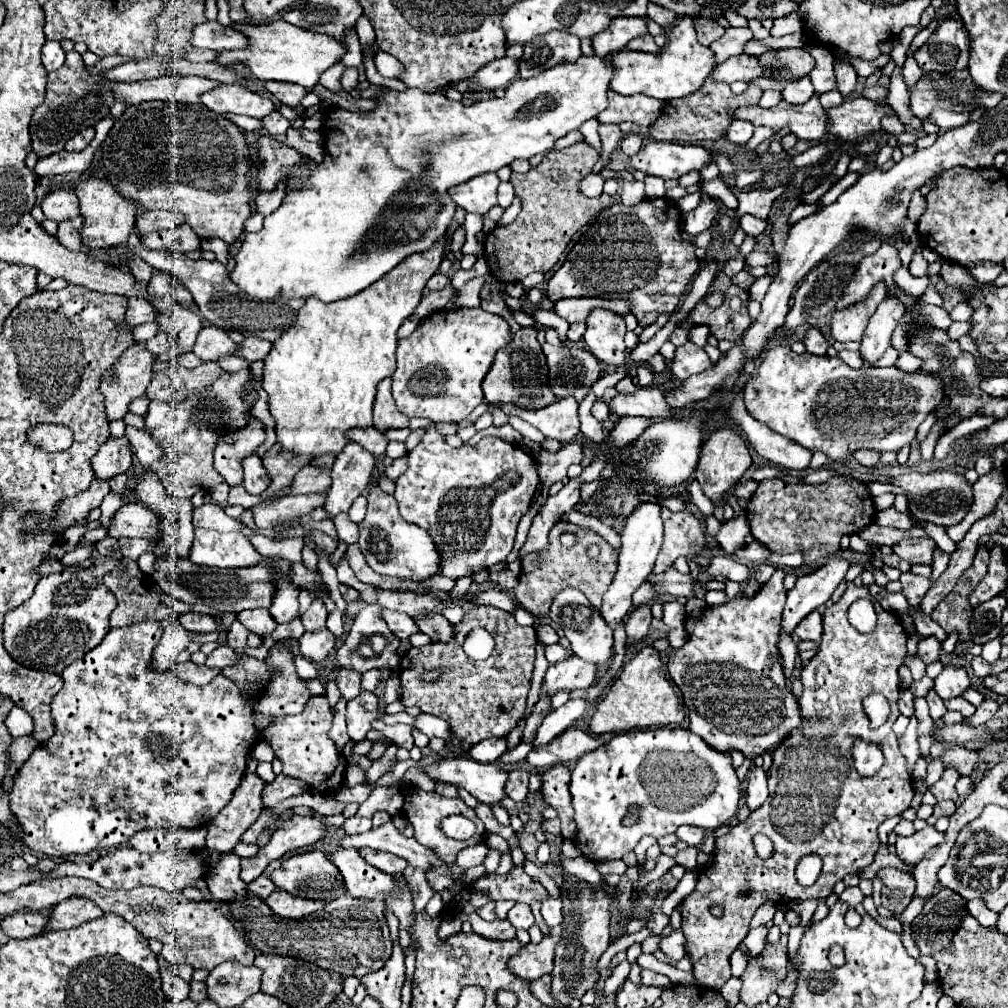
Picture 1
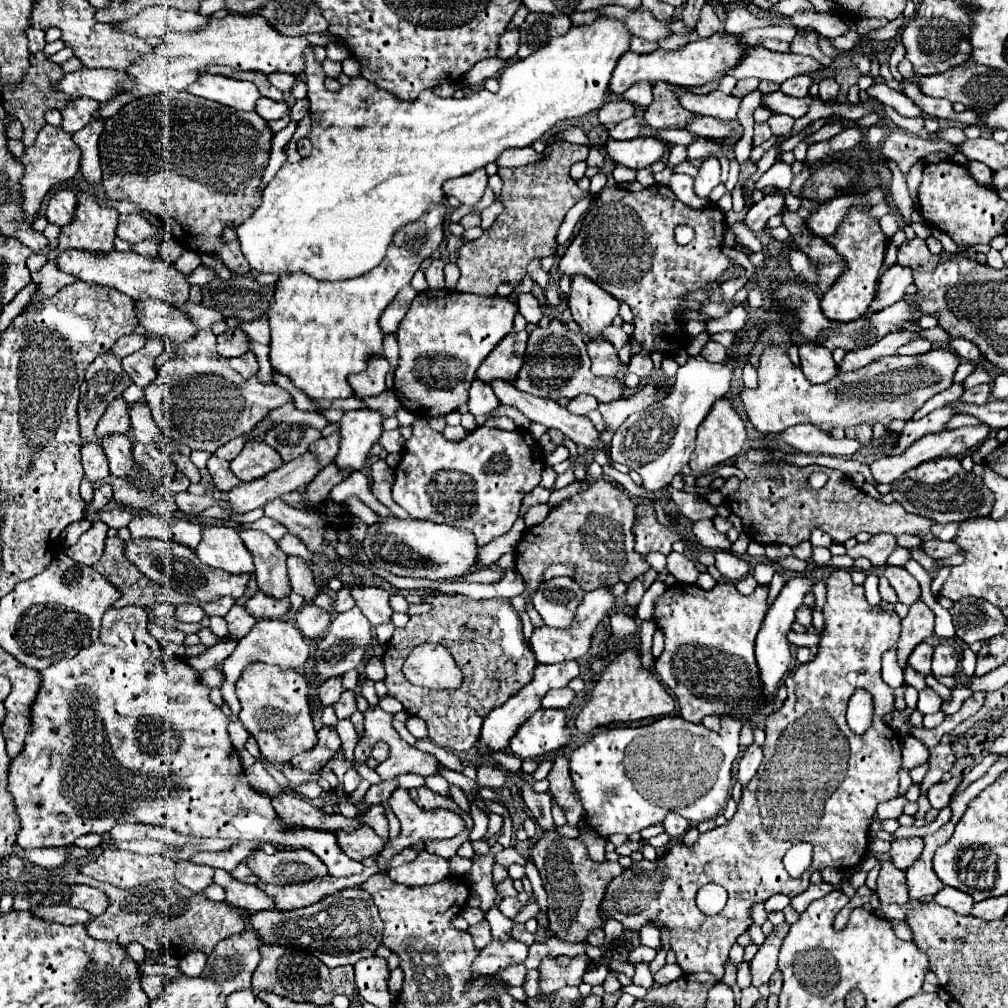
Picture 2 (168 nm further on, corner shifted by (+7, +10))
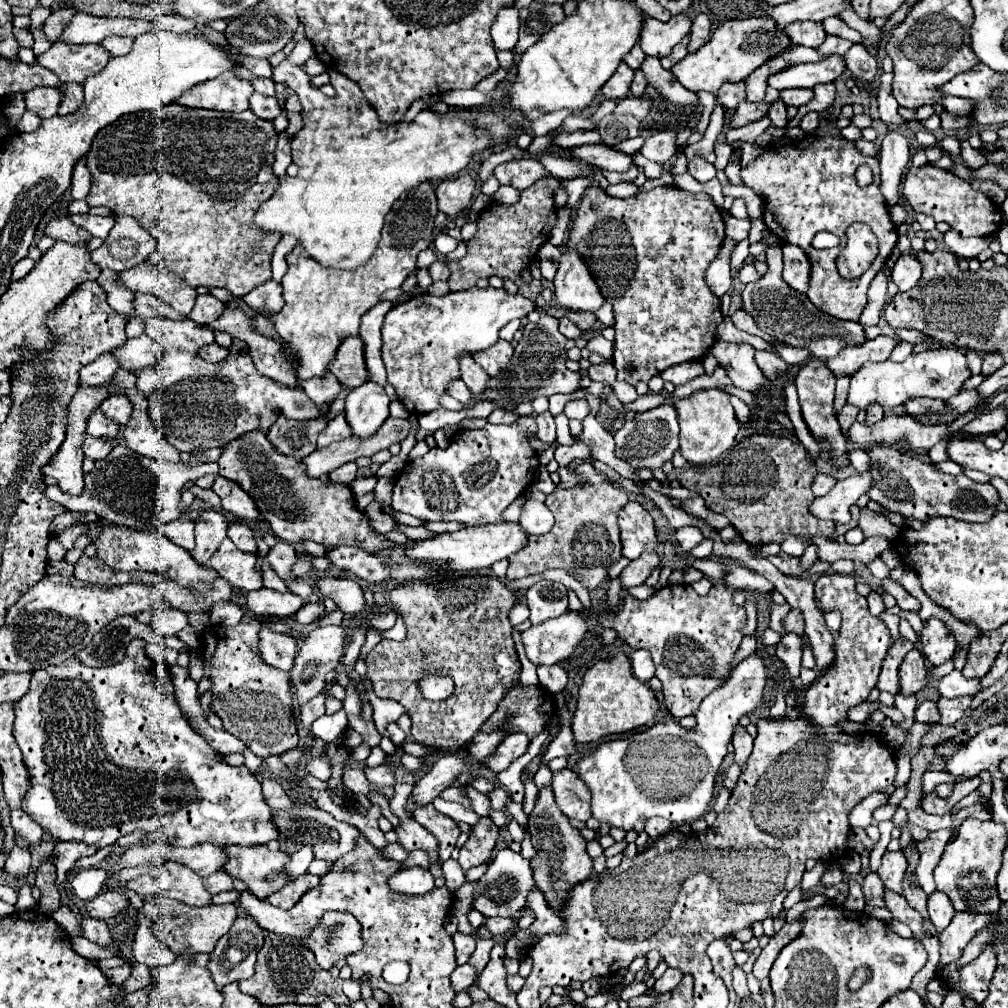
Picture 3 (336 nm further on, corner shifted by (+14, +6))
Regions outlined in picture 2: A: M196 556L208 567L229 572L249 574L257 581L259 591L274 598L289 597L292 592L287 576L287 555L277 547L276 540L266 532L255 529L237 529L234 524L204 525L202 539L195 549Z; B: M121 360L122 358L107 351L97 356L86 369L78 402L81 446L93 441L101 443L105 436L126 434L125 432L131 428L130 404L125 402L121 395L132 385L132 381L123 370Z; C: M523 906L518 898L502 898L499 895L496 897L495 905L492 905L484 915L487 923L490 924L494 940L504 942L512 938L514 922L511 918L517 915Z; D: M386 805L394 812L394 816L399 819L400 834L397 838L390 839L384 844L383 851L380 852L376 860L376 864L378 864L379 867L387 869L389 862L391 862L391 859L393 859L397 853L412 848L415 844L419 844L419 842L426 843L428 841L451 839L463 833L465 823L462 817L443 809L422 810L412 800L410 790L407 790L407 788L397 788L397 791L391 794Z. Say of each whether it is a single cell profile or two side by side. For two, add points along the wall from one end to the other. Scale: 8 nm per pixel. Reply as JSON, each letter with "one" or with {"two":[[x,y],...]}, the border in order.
{"A":{"two":[[238,529],[238,537],[251,556],[255,578]]},"B":{"two":[[120,394],[107,406],[98,419],[94,429],[94,440]]},"C":{"two":[[501,897],[497,902],[498,909],[510,919]]},"D":"one"}

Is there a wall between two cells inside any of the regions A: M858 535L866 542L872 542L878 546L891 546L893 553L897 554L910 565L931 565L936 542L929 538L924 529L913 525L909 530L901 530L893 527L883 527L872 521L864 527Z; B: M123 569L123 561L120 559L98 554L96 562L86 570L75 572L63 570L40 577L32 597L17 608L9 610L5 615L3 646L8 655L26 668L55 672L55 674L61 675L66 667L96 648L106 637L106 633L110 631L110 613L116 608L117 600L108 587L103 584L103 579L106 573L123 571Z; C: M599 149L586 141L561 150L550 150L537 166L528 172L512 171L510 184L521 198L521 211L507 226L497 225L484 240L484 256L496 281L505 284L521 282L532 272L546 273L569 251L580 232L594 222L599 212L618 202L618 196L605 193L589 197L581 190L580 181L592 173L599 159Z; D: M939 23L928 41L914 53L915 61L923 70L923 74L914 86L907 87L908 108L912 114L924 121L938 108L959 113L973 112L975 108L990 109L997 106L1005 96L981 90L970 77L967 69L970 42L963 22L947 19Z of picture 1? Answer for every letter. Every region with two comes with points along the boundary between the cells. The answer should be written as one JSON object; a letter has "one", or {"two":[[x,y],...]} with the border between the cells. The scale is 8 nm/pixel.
{"A":{"two":[[928,537],[920,536],[900,539],[891,547]]},"B":"one","C":"one","D":{"two":[[966,69],[952,69],[948,72],[935,72],[932,70],[923,72]]}}

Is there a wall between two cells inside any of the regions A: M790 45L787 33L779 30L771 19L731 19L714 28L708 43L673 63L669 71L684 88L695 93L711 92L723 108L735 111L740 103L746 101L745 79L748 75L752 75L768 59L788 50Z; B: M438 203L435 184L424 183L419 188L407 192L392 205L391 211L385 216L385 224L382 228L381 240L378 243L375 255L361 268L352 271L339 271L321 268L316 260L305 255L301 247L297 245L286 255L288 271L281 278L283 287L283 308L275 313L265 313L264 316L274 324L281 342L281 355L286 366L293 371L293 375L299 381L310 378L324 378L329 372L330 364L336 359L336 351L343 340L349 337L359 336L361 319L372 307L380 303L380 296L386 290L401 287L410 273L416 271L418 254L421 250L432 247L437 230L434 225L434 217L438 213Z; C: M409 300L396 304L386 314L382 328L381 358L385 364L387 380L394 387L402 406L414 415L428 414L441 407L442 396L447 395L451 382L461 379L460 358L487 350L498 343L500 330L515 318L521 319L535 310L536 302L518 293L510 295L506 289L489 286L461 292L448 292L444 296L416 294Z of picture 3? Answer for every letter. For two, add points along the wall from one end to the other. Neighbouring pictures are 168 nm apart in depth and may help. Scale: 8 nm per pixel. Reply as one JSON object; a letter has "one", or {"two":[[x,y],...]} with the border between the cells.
{"A":{"two":[[744,81],[725,82],[717,90],[717,97]]},"B":"one","C":"one"}

